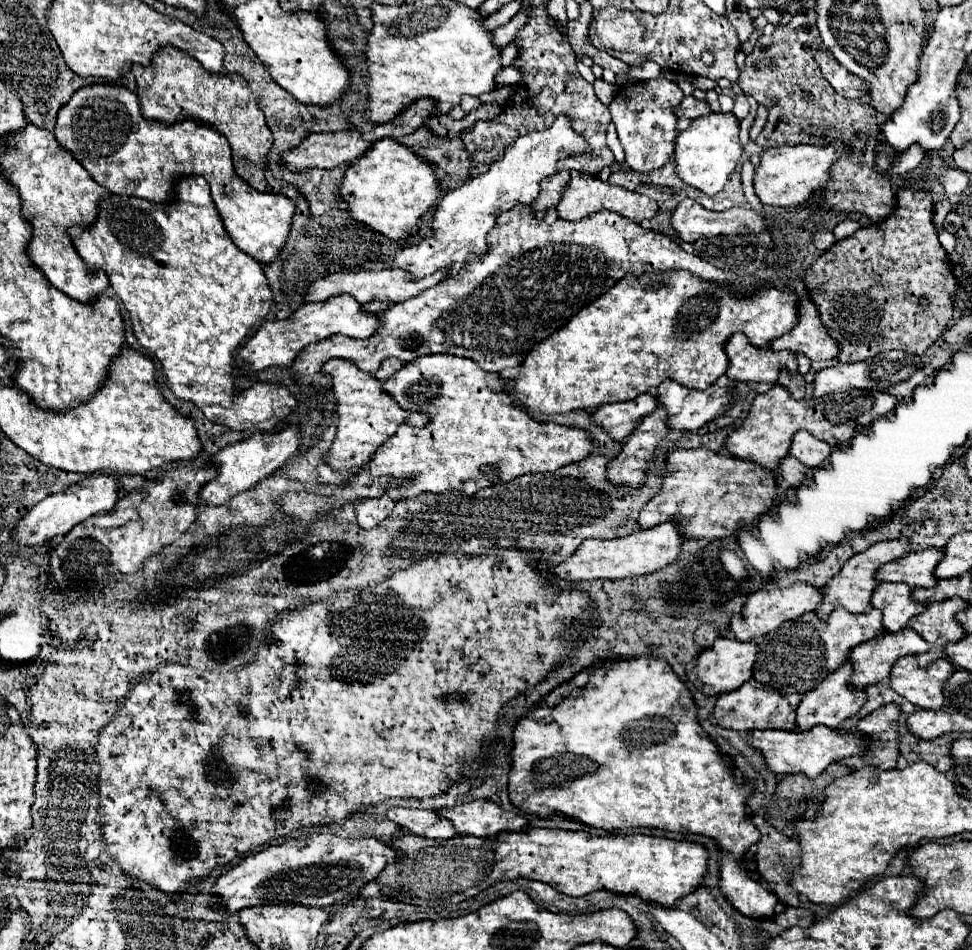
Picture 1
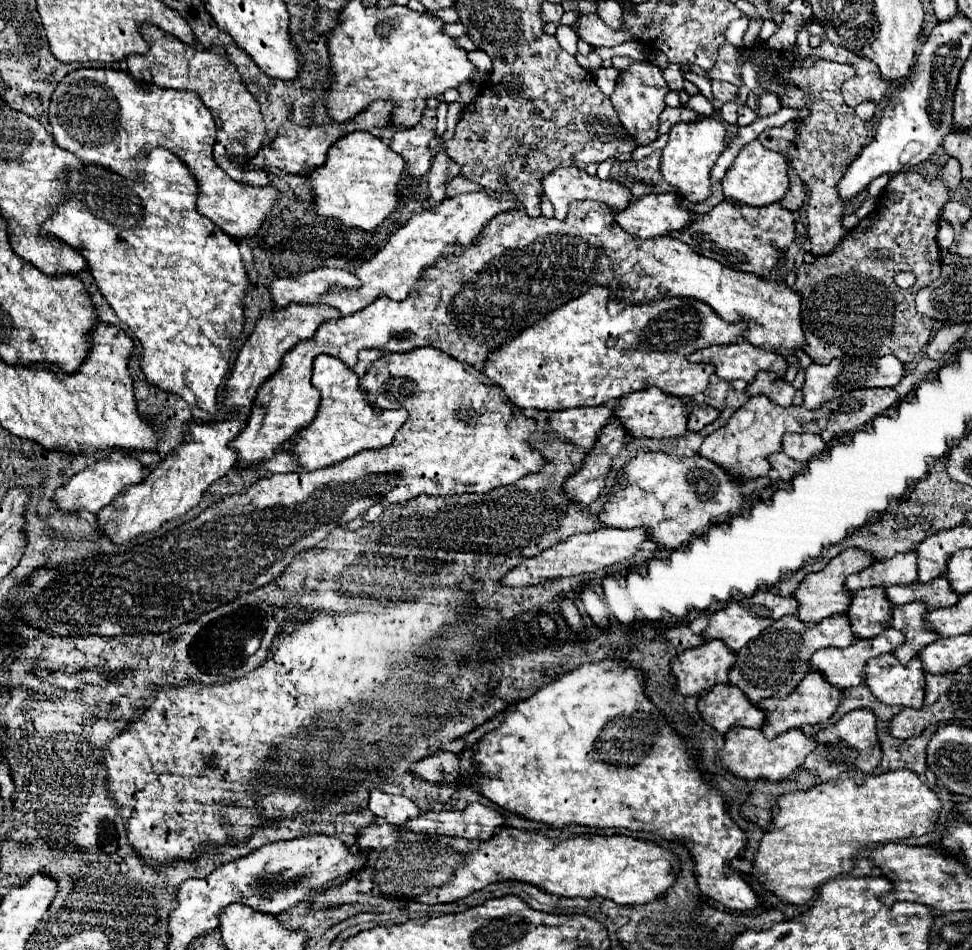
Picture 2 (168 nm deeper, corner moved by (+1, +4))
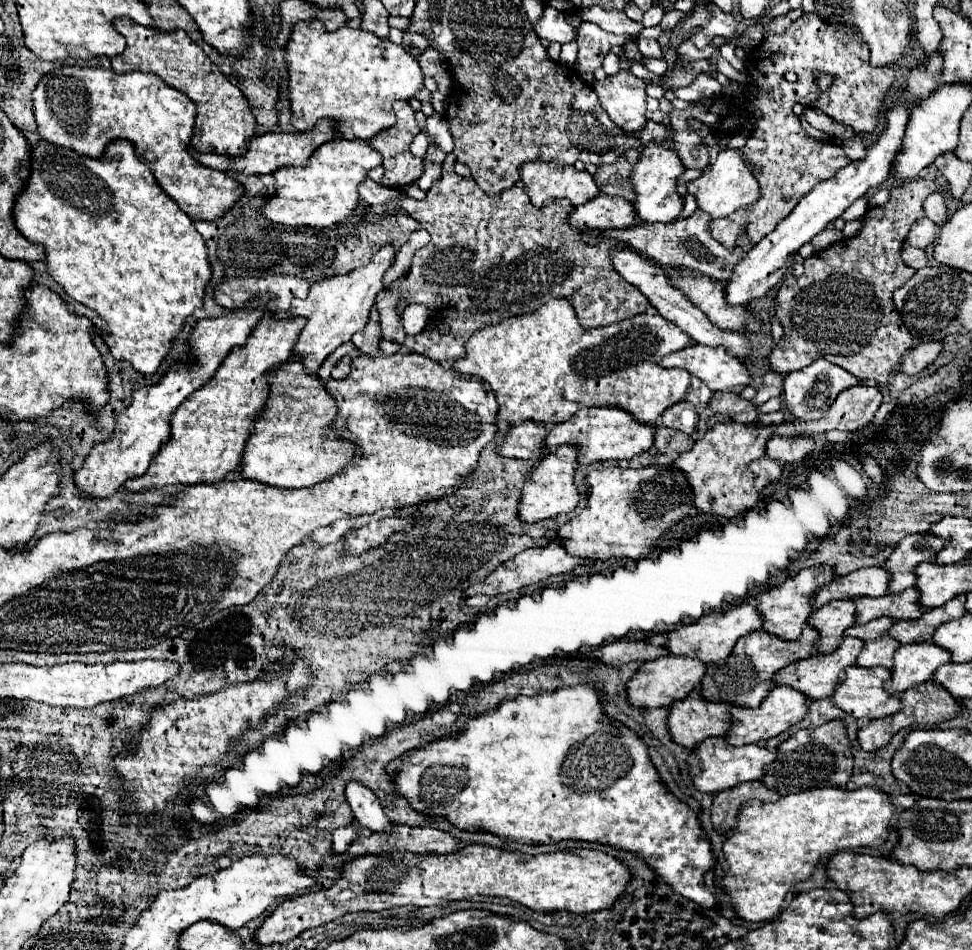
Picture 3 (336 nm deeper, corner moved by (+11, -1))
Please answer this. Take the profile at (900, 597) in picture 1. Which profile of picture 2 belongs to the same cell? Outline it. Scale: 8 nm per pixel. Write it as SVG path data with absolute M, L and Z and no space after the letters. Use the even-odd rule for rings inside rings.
M872 586L854 592L848 614L852 616L852 630L858 638L882 634L892 620L892 602L886 596L886 588Z

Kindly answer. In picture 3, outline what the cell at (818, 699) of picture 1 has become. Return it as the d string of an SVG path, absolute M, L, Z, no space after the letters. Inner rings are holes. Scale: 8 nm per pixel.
M778 685L774 687L766 699L760 703L758 709L746 709L746 707L730 707L730 717L732 717L732 729L728 731L728 735L724 737L726 743L730 745L748 745L748 743L758 743L758 741L766 741L770 737L776 737L780 733L784 733L786 729L790 729L794 723L798 723L800 719L804 719L808 711L808 699L798 693L796 689Z

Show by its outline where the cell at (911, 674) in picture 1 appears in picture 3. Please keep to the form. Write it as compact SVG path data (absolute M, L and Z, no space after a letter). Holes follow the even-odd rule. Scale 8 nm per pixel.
M850 665L846 669L846 679L838 681L830 699L838 709L852 715L854 719L880 719L880 717L894 715L900 709L900 697L898 695L886 695L882 685L888 677L890 677L890 671L884 667L868 667L866 669L866 667Z

